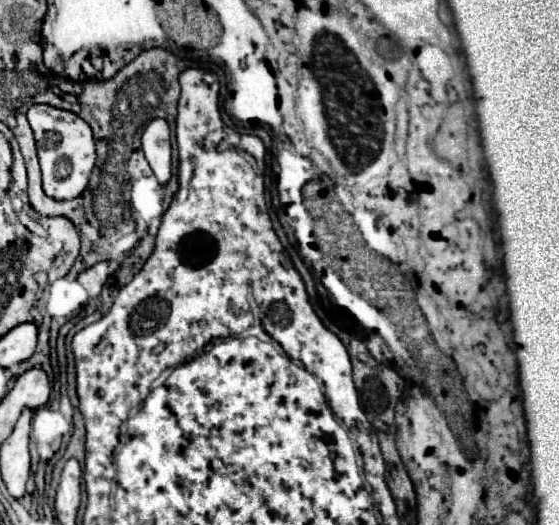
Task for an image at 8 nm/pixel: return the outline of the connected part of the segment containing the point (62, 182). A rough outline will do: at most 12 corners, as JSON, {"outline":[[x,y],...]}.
{"outline":[[53,105],[27,111],[43,189],[79,197],[95,167],[87,121]]}

